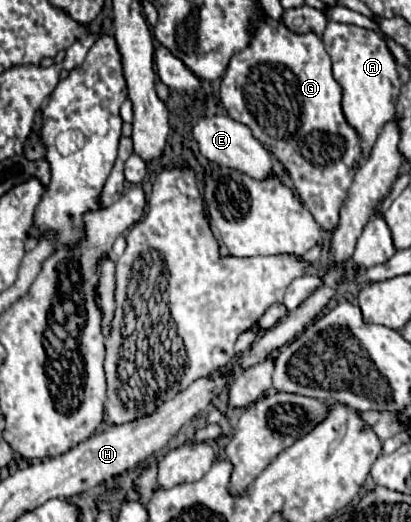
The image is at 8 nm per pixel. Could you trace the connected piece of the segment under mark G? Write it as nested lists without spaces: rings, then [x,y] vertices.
[[[271,17],[253,31],[253,41],[247,49],[231,57],[225,71],[225,83],[221,81],[221,103],[229,117],[247,125],[253,137],[281,161],[303,205],[311,211],[323,231],[333,231],[339,225],[339,209],[355,175],[353,167],[361,159],[359,133],[347,123],[341,101],[342,89],[331,73],[331,57],[327,55],[321,37],[315,33],[293,33]]]

